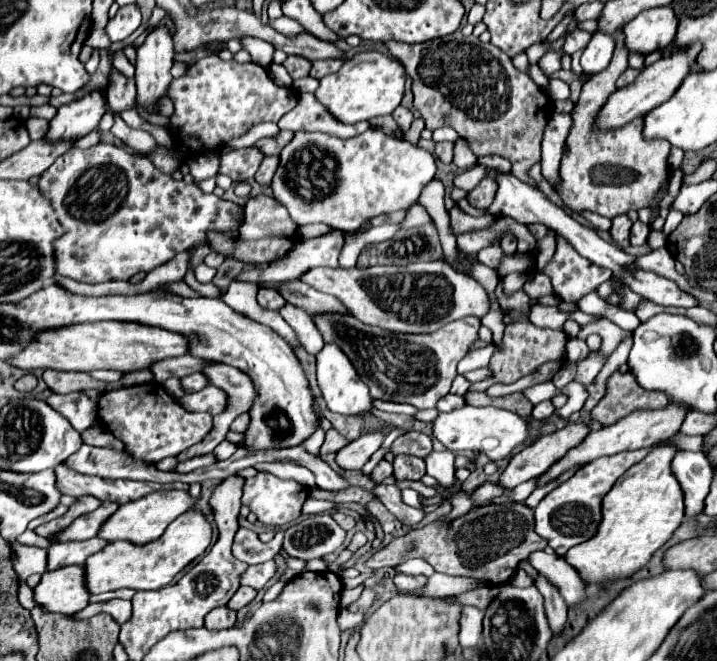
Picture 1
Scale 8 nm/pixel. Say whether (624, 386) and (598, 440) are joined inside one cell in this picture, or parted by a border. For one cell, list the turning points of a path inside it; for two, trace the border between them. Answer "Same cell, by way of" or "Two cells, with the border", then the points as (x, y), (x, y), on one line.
Two cells, with the border (597, 427), (613, 425), (613, 423), (617, 423), (617, 421), (620, 421), (623, 417), (628, 417), (635, 411), (663, 410), (670, 404)

